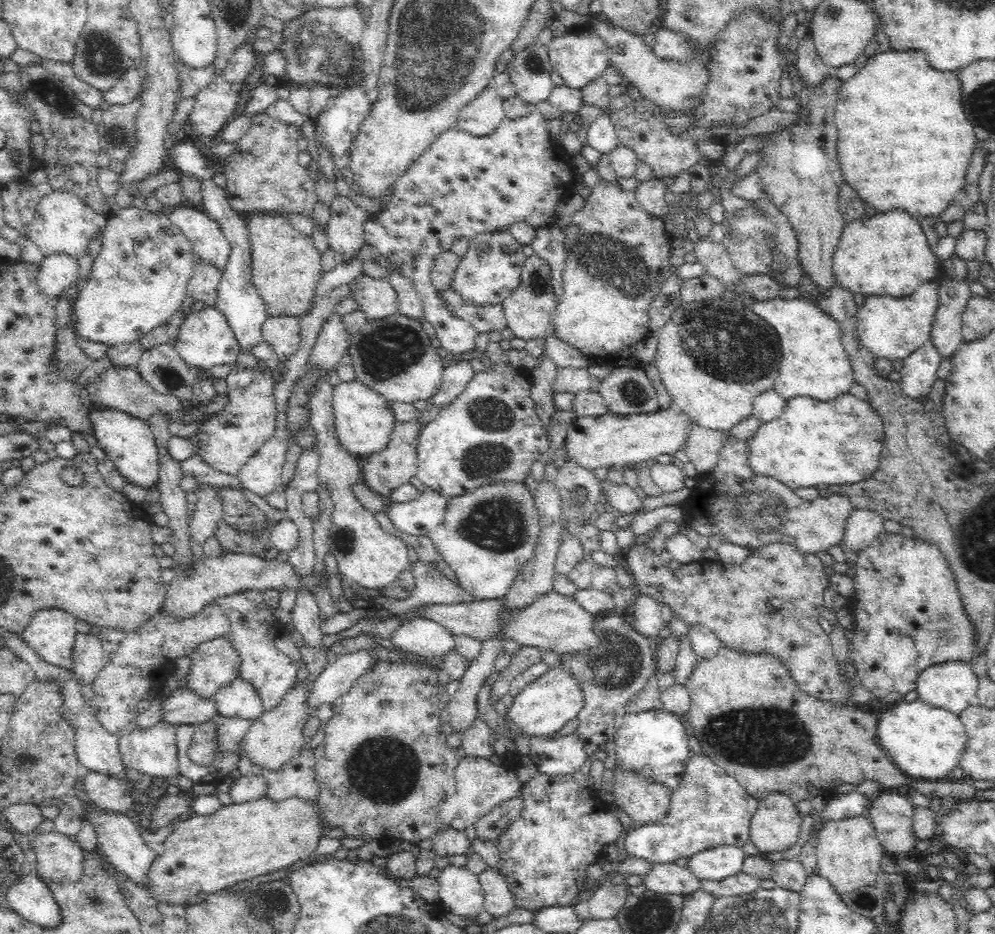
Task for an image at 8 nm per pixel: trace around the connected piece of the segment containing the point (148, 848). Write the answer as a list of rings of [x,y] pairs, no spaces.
[[[84,804],[88,821],[96,830],[98,849],[110,860],[111,865],[130,882],[143,889],[148,889],[150,882],[150,866],[159,858],[160,849],[157,846],[146,845],[140,828],[125,814],[104,813],[96,807]]]

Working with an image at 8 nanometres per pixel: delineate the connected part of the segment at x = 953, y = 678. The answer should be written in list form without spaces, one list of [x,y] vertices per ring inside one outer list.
[[[944,662],[924,670],[916,682],[918,698],[959,714],[975,701],[979,678],[965,662]]]

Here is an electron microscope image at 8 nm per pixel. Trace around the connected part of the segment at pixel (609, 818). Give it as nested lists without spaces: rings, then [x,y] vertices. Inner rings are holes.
[[[540,771],[522,786],[523,812],[497,839],[499,862],[496,869],[509,883],[516,906],[538,913],[538,910],[549,906],[572,905],[574,898],[580,894],[580,888],[587,882],[586,868],[600,862],[598,854],[604,854],[605,848],[620,838],[624,827],[616,816],[612,816],[613,810],[608,812],[606,806],[602,806],[604,814],[598,814],[598,802],[588,808],[589,789],[580,785],[572,775],[554,776]]]

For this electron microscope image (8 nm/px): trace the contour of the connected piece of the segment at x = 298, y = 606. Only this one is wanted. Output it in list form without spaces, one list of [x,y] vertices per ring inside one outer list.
[[[300,586],[296,591],[296,601],[292,610],[293,624],[304,639],[304,644],[320,650],[323,633],[320,629],[322,620],[317,615],[319,611],[313,592],[307,586]]]

